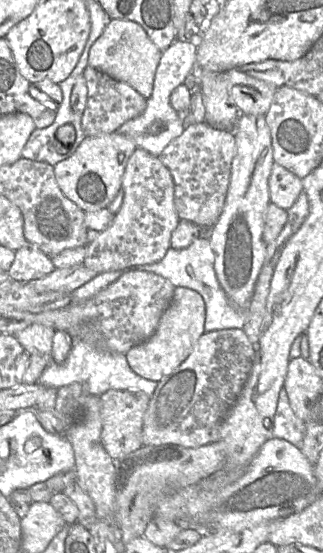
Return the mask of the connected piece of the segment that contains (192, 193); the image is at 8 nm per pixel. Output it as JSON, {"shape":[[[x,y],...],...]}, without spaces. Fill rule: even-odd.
{"shape":[[[206,122],[186,124],[184,132],[164,148],[159,159],[173,177],[174,203],[180,220],[189,220],[200,228],[213,227],[223,211],[235,153],[233,131]]]}

